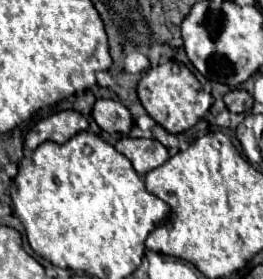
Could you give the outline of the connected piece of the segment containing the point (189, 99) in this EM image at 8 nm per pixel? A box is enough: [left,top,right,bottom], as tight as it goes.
[138,60,212,134]

